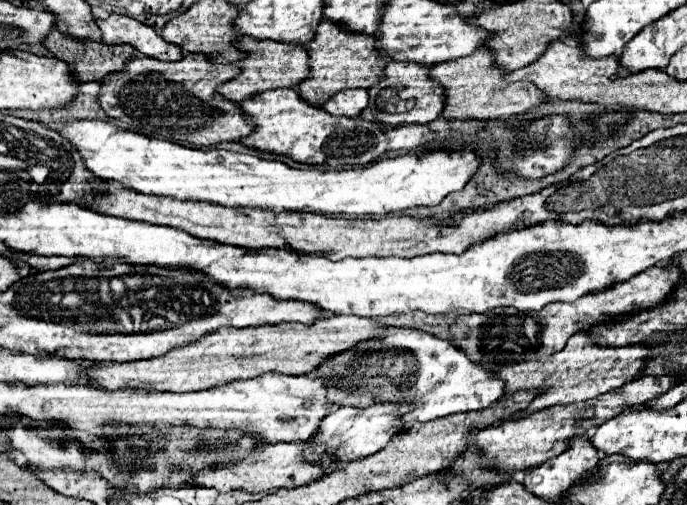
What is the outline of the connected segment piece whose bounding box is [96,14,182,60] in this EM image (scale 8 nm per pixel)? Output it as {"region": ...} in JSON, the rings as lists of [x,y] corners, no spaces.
{"region":[[[112,14],[106,20],[96,20],[102,30],[102,42],[106,44],[130,44],[140,54],[156,60],[180,60],[182,52],[178,46],[170,46],[160,34],[128,16]]]}

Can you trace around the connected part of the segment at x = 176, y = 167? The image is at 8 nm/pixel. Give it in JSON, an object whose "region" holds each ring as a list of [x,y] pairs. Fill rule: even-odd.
{"region":[[[74,120],[62,126],[56,126],[60,136],[78,150],[84,166],[100,180],[116,180],[126,188],[132,188],[142,194],[154,196],[172,196],[178,200],[200,200],[212,202],[220,206],[246,206],[246,208],[262,208],[262,210],[302,210],[302,212],[322,212],[322,214],[346,214],[346,216],[362,216],[362,214],[388,214],[414,206],[436,206],[448,194],[462,190],[468,180],[480,168],[480,156],[468,150],[430,150],[424,154],[404,154],[396,158],[380,158],[376,164],[364,168],[350,170],[328,170],[320,172],[312,170],[294,170],[276,160],[262,160],[250,154],[238,154],[228,150],[198,150],[186,148],[168,140],[148,138],[138,132],[128,132],[114,128],[110,122],[102,120]]]}

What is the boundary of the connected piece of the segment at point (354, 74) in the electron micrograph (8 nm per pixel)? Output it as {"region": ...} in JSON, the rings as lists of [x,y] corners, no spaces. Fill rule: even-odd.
{"region":[[[322,20],[314,32],[314,38],[304,46],[310,56],[310,74],[304,82],[296,86],[300,98],[312,106],[322,106],[332,98],[332,94],[348,88],[370,88],[380,82],[380,70],[388,64],[386,58],[380,58],[374,48],[374,36],[354,34],[338,24]]]}

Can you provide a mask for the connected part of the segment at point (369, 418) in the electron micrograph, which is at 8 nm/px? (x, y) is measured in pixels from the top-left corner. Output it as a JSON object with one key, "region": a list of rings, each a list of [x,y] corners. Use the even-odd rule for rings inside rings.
{"region":[[[378,402],[368,408],[352,408],[352,406],[340,406],[338,410],[330,412],[316,436],[308,440],[306,444],[312,446],[314,450],[318,446],[328,446],[336,450],[336,458],[340,462],[350,462],[356,458],[366,458],[382,450],[396,434],[404,432],[406,426],[402,422],[402,416],[408,414],[412,408],[408,404],[392,404],[392,402]]]}

